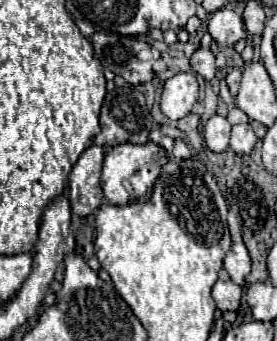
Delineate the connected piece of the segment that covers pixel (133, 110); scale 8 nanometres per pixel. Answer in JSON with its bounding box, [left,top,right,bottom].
[94,86,150,148]

